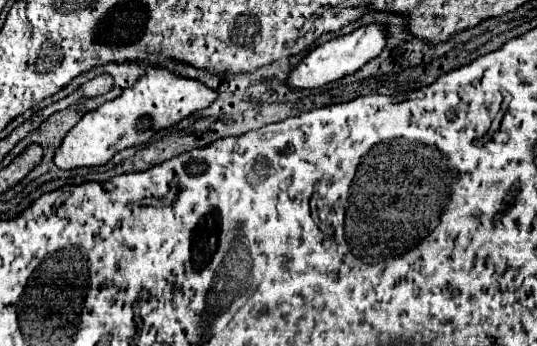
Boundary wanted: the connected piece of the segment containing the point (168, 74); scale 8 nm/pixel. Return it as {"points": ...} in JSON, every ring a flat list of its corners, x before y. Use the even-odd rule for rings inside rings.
{"points":[[150,64,134,86,126,88,118,98,104,102,96,110,86,112,78,120,78,124,66,134,62,146,56,150,54,164,66,170,106,164,118,150,134,144,146,144,158,130,172,126,188,114,210,106,216,96,216,90,196,78,178,76,168,68]]}

